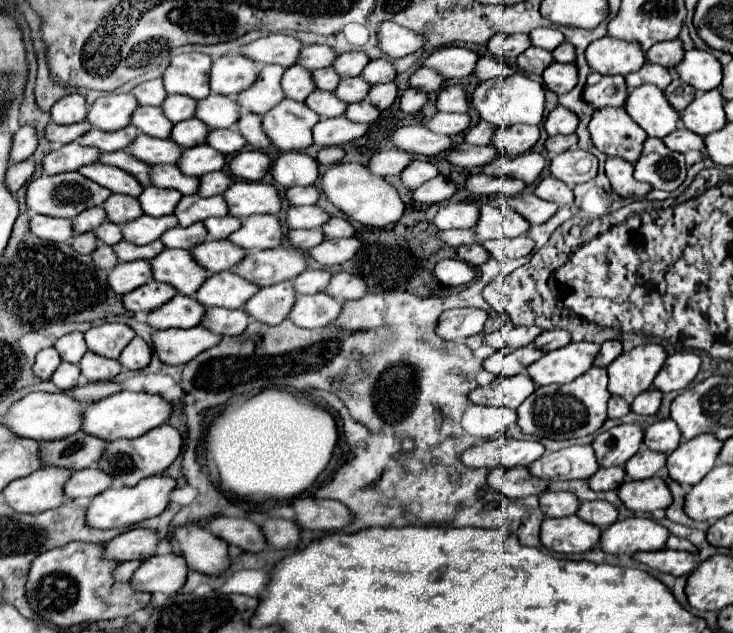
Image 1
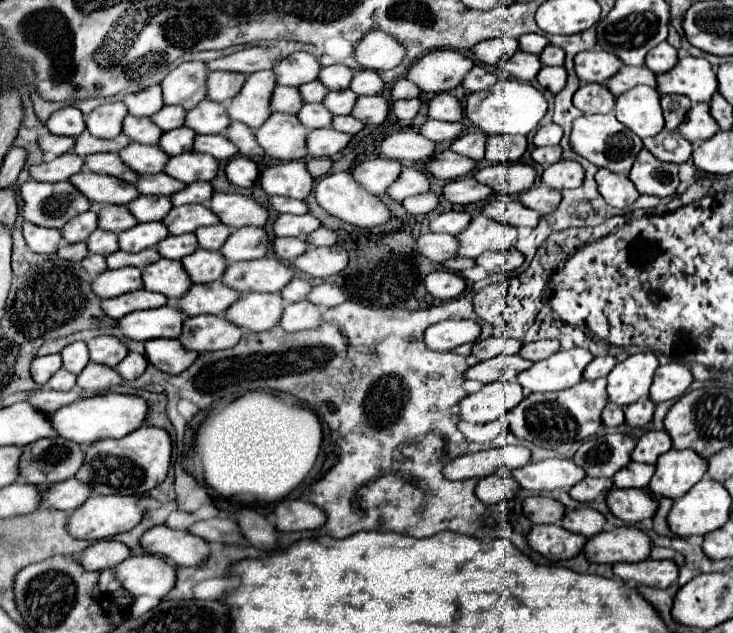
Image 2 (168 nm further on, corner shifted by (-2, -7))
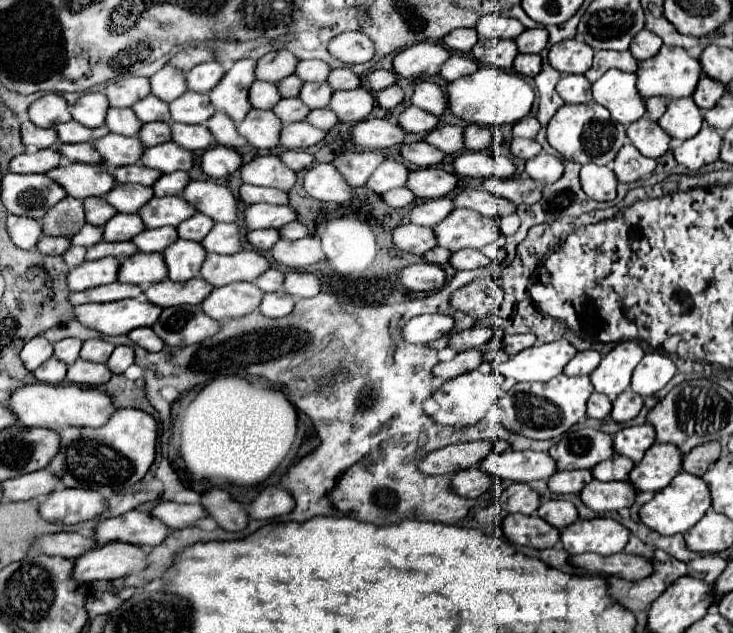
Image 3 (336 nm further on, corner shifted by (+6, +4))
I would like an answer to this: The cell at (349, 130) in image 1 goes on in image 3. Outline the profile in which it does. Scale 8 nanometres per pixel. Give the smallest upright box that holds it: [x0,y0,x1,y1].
[280,120,326,150]

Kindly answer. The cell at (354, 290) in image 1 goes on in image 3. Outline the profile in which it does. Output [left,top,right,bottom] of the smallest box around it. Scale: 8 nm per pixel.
[282,272,320,298]

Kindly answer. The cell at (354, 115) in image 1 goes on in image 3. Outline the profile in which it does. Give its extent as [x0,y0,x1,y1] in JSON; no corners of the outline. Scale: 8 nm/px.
[304,108,338,130]

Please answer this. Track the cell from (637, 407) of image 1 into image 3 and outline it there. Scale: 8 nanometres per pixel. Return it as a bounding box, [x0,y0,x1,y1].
[610,388,642,422]

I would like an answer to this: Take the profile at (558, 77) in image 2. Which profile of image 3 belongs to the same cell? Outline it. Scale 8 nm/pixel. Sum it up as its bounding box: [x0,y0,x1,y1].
[514,54,540,78]

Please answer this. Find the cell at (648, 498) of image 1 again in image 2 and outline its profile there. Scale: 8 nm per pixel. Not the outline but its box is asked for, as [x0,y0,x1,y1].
[608,487,658,523]

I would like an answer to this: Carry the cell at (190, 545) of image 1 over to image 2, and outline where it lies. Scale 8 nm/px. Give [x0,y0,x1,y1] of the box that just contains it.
[142,525,210,567]

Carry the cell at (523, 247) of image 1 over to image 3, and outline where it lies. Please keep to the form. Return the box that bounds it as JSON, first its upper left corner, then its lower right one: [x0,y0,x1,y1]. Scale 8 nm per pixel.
[448,250,490,270]

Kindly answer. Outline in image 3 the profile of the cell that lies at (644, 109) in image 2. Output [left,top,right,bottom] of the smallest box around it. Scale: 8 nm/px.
[592,68,644,126]

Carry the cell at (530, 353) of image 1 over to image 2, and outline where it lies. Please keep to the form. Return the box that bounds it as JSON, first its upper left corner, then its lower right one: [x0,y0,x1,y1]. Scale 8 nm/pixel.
[466,355,532,383]

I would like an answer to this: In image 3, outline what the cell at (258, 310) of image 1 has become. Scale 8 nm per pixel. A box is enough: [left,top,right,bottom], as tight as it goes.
[200,282,264,320]

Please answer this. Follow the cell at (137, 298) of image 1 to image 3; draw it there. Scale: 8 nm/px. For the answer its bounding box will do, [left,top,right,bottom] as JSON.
[68,284,142,304]

